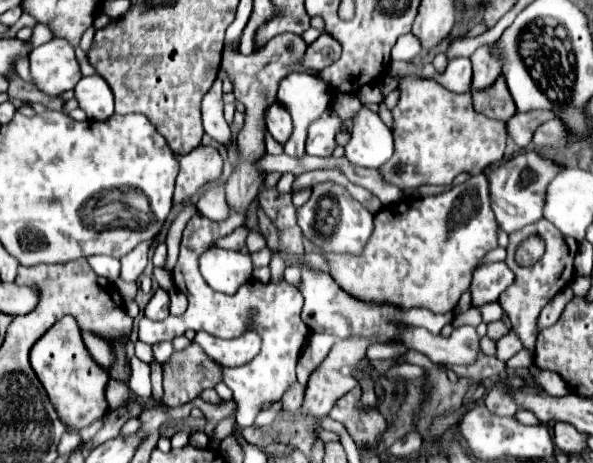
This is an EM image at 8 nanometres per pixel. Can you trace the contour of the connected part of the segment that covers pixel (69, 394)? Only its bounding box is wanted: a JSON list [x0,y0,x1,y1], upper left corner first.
[30,316,108,428]

